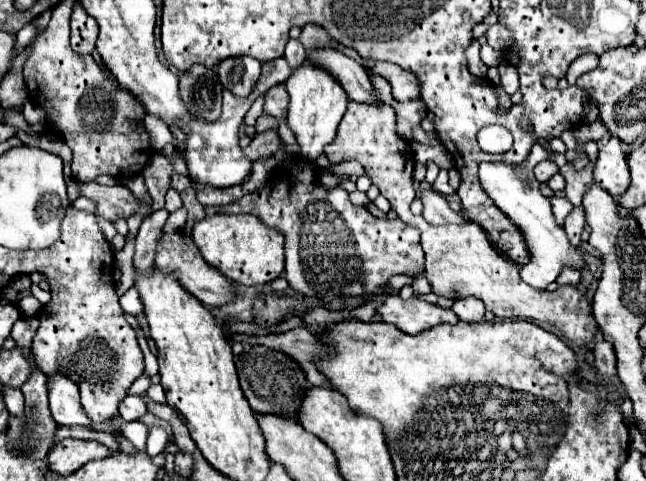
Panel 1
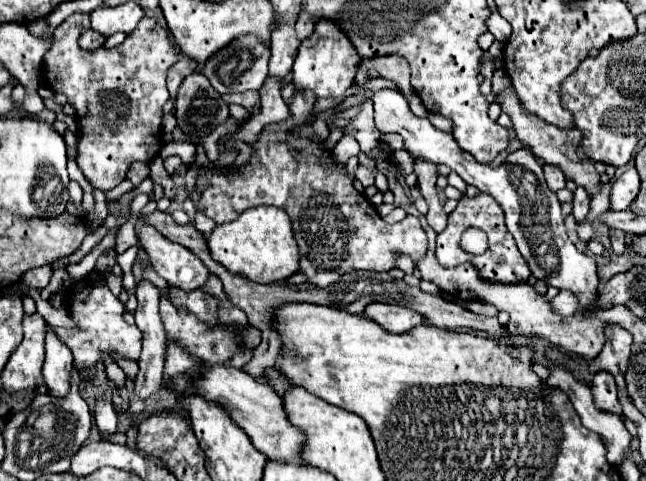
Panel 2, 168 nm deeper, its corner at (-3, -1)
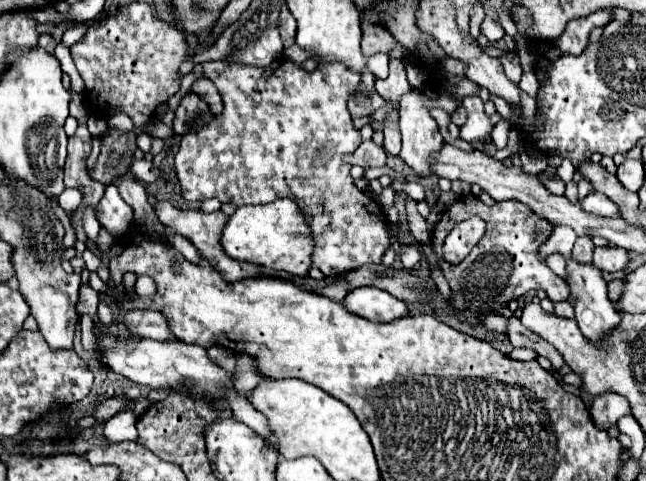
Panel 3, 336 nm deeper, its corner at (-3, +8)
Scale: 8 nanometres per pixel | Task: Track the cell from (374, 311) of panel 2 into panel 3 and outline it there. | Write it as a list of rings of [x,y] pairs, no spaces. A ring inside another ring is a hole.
[[[378,287],[352,289],[344,297],[342,307],[358,317],[364,317],[370,321],[380,321],[380,323],[390,323],[394,319],[408,315],[404,301],[396,299],[394,295],[390,295]]]

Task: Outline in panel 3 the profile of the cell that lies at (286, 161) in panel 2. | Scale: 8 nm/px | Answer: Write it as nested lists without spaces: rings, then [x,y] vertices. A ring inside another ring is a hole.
[[[278,57],[276,61],[272,61],[268,67],[246,67],[246,65],[226,65],[226,61],[208,61],[208,63],[202,63],[202,77],[210,79],[216,89],[220,91],[222,95],[222,101],[224,101],[224,111],[220,115],[216,115],[206,127],[202,127],[200,131],[194,131],[194,133],[186,133],[180,141],[180,149],[174,157],[174,169],[178,173],[178,179],[180,179],[180,185],[182,185],[182,197],[186,201],[204,201],[204,199],[210,199],[210,197],[218,197],[222,203],[234,203],[234,205],[258,205],[258,203],[270,203],[278,197],[290,197],[298,203],[298,207],[304,211],[304,215],[308,217],[308,225],[312,229],[312,235],[314,235],[314,241],[316,241],[316,247],[314,247],[314,253],[312,253],[312,265],[318,267],[324,275],[328,277],[336,277],[340,273],[346,271],[346,267],[360,267],[360,265],[366,265],[366,263],[380,263],[382,255],[386,253],[386,249],[390,247],[390,233],[388,233],[388,223],[384,219],[384,213],[380,211],[380,207],[374,203],[372,197],[368,197],[364,191],[360,191],[356,185],[354,185],[354,179],[350,177],[350,163],[344,161],[344,155],[352,155],[358,145],[362,143],[362,137],[360,137],[360,131],[352,125],[352,117],[348,113],[348,107],[346,107],[346,101],[348,97],[356,91],[356,85],[360,83],[360,75],[346,69],[344,65],[318,65],[312,73],[310,71],[304,71],[302,65],[296,65],[292,63],[290,59],[286,57]]]

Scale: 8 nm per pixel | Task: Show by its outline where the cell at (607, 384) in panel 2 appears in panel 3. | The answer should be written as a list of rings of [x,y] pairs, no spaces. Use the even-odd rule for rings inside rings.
[[[604,393],[600,397],[596,397],[592,401],[592,407],[590,407],[590,413],[592,413],[592,419],[594,419],[594,425],[598,429],[610,429],[612,425],[616,425],[616,421],[624,415],[630,413],[630,405],[624,397],[620,395],[614,395],[614,393]]]

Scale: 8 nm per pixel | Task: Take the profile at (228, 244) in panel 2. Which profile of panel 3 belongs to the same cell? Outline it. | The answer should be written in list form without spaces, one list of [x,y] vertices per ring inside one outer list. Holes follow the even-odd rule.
[[[276,199],[266,205],[238,207],[224,227],[222,247],[232,259],[248,261],[274,271],[286,271],[296,277],[306,277],[312,267],[314,239],[298,205],[292,199]]]

